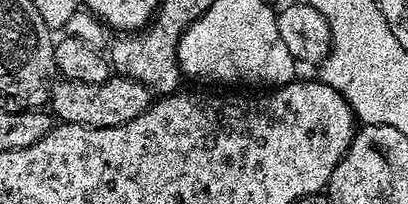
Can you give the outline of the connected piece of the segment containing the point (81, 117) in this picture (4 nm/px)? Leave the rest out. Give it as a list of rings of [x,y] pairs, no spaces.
[[[111,76],[101,86],[59,80],[54,83],[51,91],[49,110],[59,122],[109,128],[141,116],[151,107],[152,101],[153,95],[145,88],[145,84],[137,84],[128,78]]]

